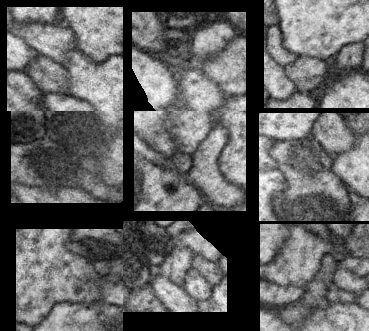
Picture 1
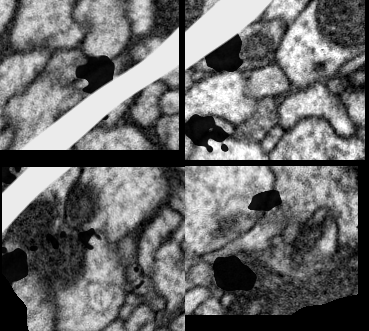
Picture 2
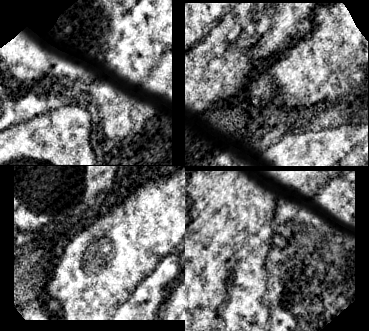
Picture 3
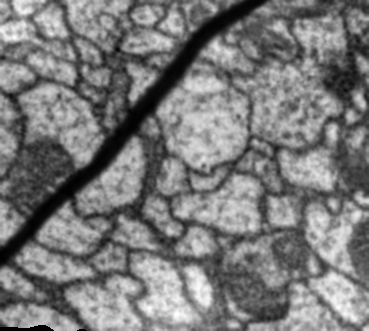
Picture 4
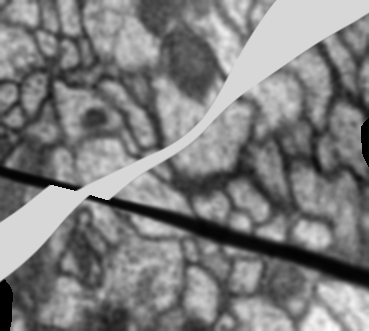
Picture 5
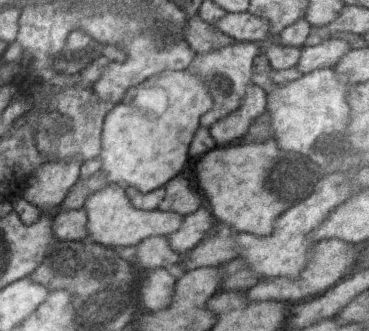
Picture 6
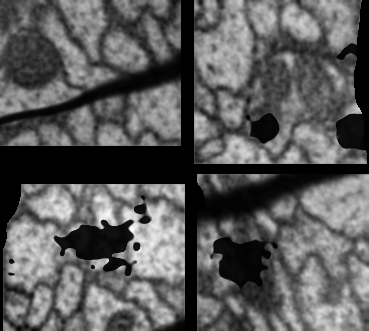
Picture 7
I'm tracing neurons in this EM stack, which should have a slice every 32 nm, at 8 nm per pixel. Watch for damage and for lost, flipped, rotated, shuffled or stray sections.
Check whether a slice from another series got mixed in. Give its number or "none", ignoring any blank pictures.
3

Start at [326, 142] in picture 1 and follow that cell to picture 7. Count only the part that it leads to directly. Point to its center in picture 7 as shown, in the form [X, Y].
[230, 110]

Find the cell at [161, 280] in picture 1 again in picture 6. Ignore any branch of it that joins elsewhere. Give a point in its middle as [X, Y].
[241, 27]

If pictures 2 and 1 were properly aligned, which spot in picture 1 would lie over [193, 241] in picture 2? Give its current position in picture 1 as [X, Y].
[269, 234]

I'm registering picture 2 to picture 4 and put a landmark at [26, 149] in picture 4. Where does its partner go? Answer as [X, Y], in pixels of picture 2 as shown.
[51, 274]

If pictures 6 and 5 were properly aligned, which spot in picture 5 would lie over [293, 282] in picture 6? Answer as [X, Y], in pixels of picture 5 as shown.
[315, 94]

